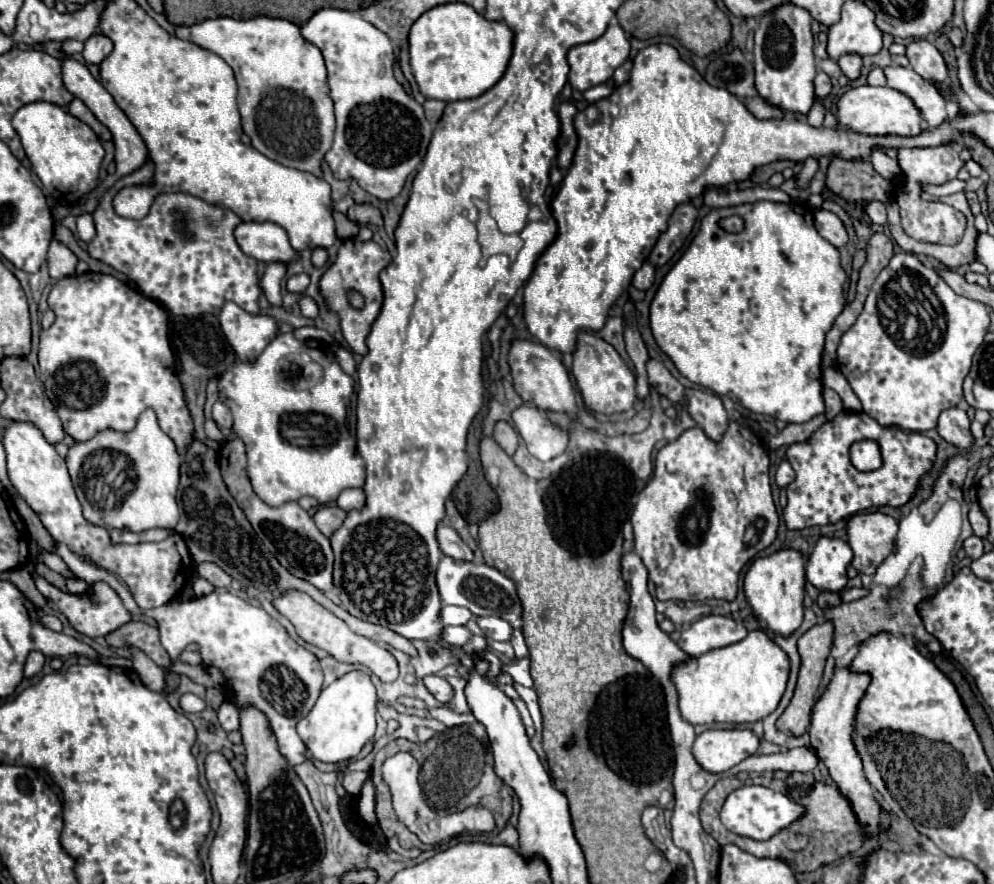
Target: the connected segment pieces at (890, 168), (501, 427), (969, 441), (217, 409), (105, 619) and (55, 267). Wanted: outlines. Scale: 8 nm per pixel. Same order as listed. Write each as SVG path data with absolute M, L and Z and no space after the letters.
M873 146L873 148L871 148L871 162L873 162L875 170L877 170L879 174L883 174L885 178L895 178L895 176L899 174L897 160L887 158L887 154L885 154L879 146Z
M499 420L499 422L495 424L495 428L493 428L493 438L497 440L497 444L499 444L509 456L513 456L513 452L515 452L515 448L517 448L517 436L515 436L513 428L511 428L507 422Z
M949 408L949 410L941 412L937 430L945 442L955 446L959 454L965 454L965 452L971 452L975 446L975 438L971 434L969 426L971 426L971 420L963 410Z
M215 402L215 406L213 406L213 420L223 430L229 430L233 426L233 416L231 416L229 408L223 402Z
M35 578L35 584L39 588L39 592L49 598L51 602L57 604L57 608L67 616L67 620L71 622L71 626L75 626L75 630L95 638L95 636L107 636L109 632L121 628L123 624L127 624L131 620L131 612L125 608L123 600L117 596L117 592L107 584L107 582L93 582L83 594L71 594L71 592L61 592L59 588L55 588L53 584L49 584L43 578Z
M57 240L51 242L51 248L49 248L49 274L51 278L63 278L63 276L71 276L75 274L75 268L77 268L77 256L63 244L59 244Z

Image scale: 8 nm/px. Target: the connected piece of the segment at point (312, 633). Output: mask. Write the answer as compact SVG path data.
M285 592L281 598L277 598L275 602L275 608L287 616L291 620L291 624L295 626L297 634L307 640L309 644L317 646L317 648L323 648L327 650L331 656L335 656L337 660L341 662L349 662L349 664L363 664L367 666L373 674L377 674L383 682L391 682L395 680L395 676L399 676L399 666L397 666L397 660L395 656L385 650L383 646L375 644L373 640L361 636L361 634L355 634L349 630L349 626L339 620L337 616L333 616L329 610L325 610L323 606L319 606L315 600L311 600L311 596L303 594L303 592Z

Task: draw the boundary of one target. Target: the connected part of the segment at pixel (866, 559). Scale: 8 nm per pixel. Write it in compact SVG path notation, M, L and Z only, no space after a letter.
M865 512L865 514L855 514L847 520L847 544L853 550L851 566L859 574L873 574L877 564L883 562L893 552L895 542L897 542L897 520L887 514Z

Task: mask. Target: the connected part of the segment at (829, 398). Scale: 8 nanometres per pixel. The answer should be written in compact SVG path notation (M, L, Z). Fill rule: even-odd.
M823 388L823 400L825 400L825 416L827 416L827 420L833 420L843 410L841 398L835 390Z

